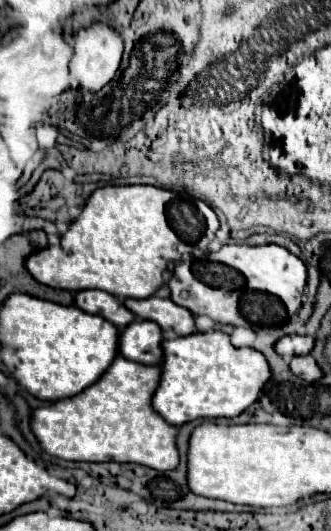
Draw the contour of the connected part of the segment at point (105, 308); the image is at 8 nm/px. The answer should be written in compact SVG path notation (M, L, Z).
M81 290L75 294L75 306L81 308L87 314L99 314L117 328L125 328L135 320L135 316L123 308L123 302L119 302L115 296L103 292L103 290Z

